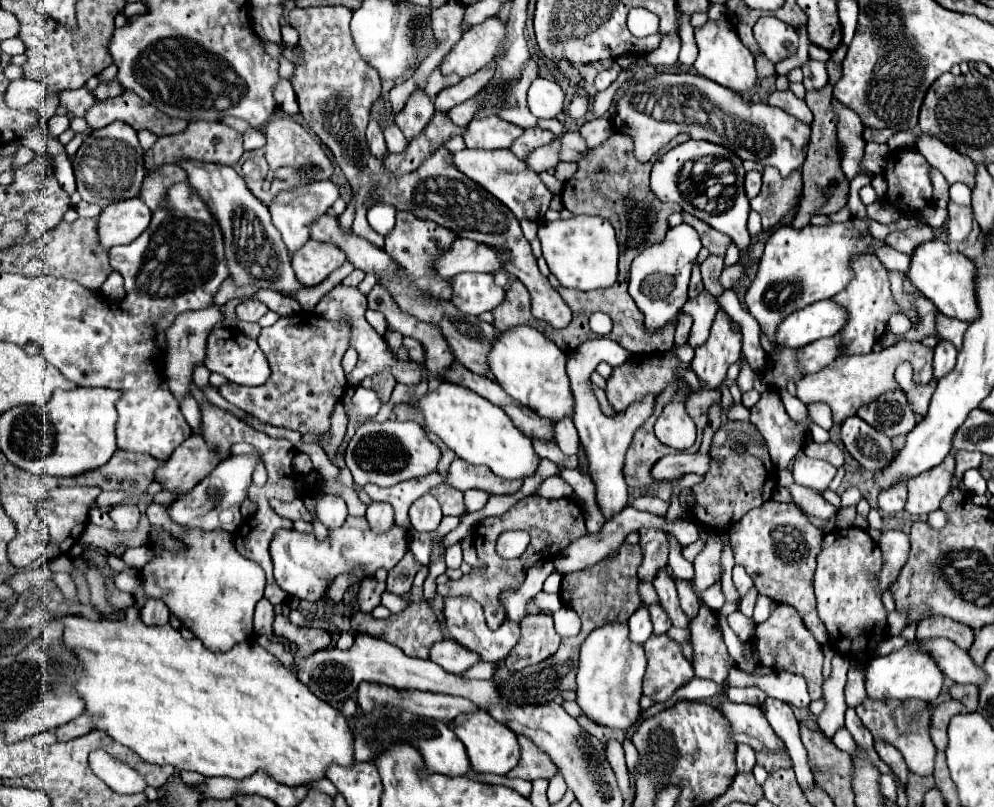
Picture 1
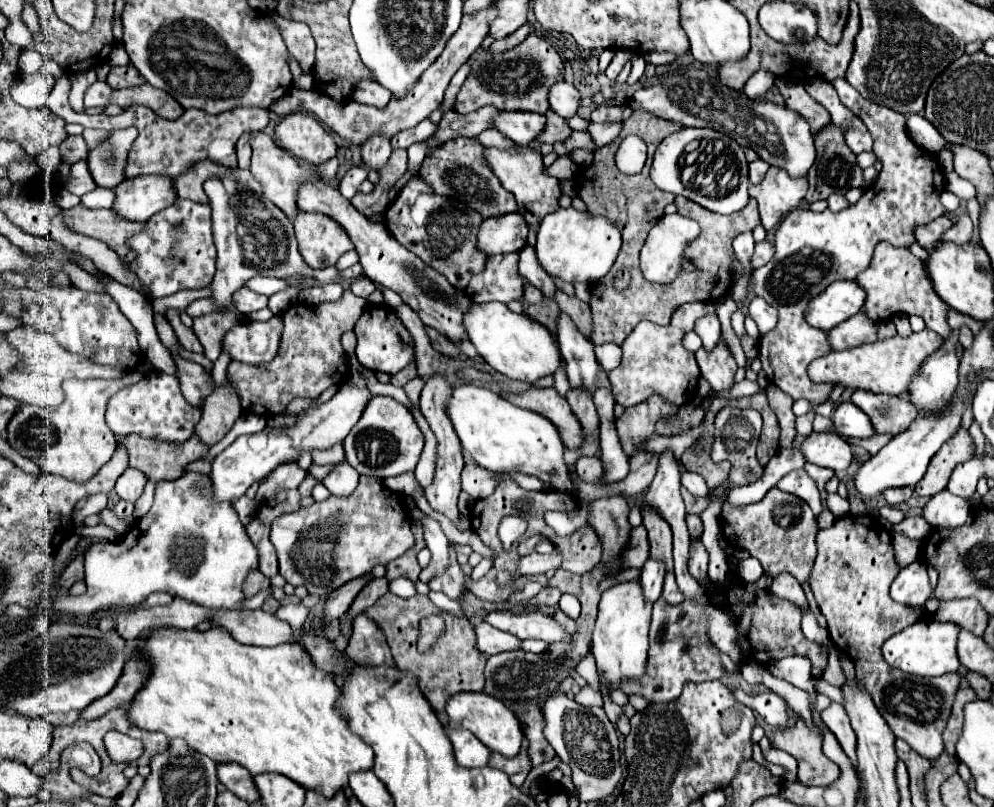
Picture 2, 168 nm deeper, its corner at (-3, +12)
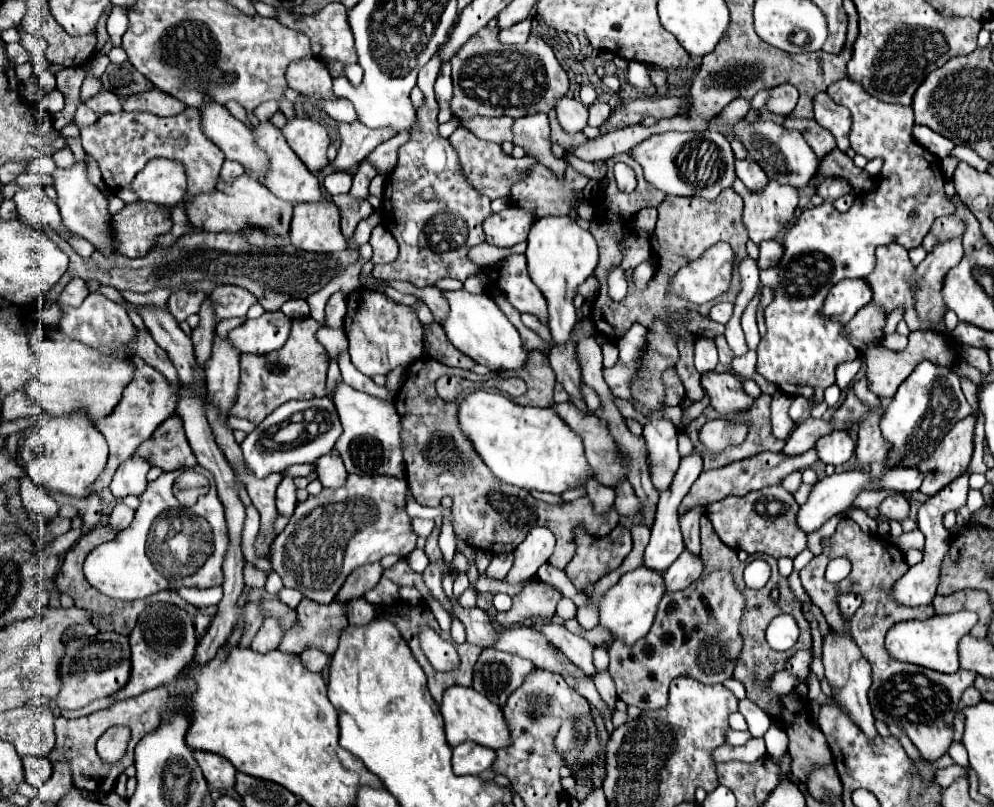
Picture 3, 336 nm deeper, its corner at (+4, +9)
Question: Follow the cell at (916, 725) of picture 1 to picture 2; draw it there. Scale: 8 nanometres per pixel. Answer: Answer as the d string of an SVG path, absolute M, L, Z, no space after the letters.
M847 514L831 528L819 530L817 550L819 554L809 586L821 614L827 618L831 640L855 664L859 684L871 694L891 732L905 740L919 756L935 760L943 752L941 732L951 714L951 704L961 678L959 674L915 678L901 670L891 670L891 666L883 662L883 642L915 624L921 614L921 608L911 610L909 606L899 606L889 596L889 586L899 574L893 558L891 532L869 514Z

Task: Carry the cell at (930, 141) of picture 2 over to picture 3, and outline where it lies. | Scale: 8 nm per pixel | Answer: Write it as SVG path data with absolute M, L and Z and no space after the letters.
M914 125L912 135L914 135L914 139L916 139L922 147L926 147L932 155L936 155L936 157L940 157L940 159L944 159L944 157L956 147L952 141L948 141L946 137L934 133L934 131L928 129L928 127Z

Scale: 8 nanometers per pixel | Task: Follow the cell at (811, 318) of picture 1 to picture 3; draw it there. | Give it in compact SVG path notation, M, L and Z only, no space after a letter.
M842 279L840 283L836 283L830 289L830 293L824 301L822 313L836 321L848 323L856 315L856 311L862 309L864 305L868 305L870 301L872 301L872 289L870 289L868 281Z

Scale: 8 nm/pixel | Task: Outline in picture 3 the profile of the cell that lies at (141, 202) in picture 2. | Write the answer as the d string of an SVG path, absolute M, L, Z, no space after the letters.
M152 159L136 175L134 191L142 201L152 201L164 207L176 207L186 195L186 171L180 161Z

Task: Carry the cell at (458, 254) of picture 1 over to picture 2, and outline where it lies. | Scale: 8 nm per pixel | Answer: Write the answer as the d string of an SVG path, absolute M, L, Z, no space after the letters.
M505 214L503 218L487 218L479 226L477 248L483 254L519 252L527 244L527 224L521 214Z

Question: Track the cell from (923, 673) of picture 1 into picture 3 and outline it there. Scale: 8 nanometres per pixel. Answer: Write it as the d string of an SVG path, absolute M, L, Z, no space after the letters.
M958 611L952 615L934 615L928 619L910 619L896 623L886 635L886 649L898 661L916 663L922 667L936 669L940 673L956 673L960 669L958 661L958 641L970 633L978 617L972 611Z

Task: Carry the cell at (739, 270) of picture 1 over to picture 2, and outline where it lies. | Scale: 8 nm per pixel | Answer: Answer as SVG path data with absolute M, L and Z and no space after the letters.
M767 240L759 242L759 244L755 246L753 258L751 258L751 266L753 266L753 268L759 268L759 266L767 264L767 262L771 260L771 254L773 254L773 250L771 250L771 242L767 242Z

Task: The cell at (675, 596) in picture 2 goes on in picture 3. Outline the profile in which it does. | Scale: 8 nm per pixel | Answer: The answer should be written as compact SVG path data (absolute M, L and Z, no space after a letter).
M684 551L666 571L664 571L664 581L668 591L680 591L686 589L692 581L696 581L702 575L704 561L700 555L694 555L692 551Z

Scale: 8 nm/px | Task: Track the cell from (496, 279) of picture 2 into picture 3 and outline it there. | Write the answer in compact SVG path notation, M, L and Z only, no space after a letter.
M510 255L498 263L496 287L506 293L510 303L520 313L536 315L544 325L548 325L548 307L542 291L532 283L526 271L524 255Z

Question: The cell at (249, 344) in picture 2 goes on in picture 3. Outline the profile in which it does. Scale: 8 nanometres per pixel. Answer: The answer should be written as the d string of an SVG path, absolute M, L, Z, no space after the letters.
M266 311L258 319L246 319L240 327L228 333L228 339L240 353L264 355L274 349L280 349L290 335L292 319L282 311Z

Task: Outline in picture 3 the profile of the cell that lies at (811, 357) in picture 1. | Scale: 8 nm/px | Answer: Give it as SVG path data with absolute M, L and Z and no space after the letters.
M868 303L862 307L850 323L846 323L846 333L856 349L866 349L868 345L880 345L886 325L886 313L880 305Z

